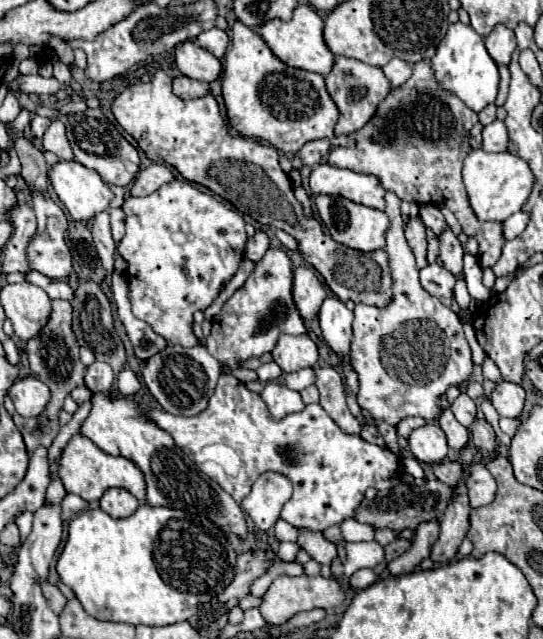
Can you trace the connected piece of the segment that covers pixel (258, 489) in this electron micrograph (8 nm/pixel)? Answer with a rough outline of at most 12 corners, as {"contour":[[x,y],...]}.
{"contour":[[263,473],[241,501],[257,529],[267,531],[291,497],[291,481]]}

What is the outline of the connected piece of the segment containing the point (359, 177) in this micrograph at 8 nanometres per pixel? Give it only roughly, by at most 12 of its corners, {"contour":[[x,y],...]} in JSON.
{"contour":[[329,163],[313,167],[313,195],[341,195],[383,209],[385,189],[375,175]]}

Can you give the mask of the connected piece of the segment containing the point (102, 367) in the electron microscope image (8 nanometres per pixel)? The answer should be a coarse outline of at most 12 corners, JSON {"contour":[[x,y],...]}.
{"contour":[[107,363],[87,367],[85,385],[91,393],[109,393],[115,373]]}

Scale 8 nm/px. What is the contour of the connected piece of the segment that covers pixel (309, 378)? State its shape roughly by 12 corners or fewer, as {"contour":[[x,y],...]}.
{"contour":[[313,369],[289,373],[285,385],[295,391],[303,391],[315,383]]}

